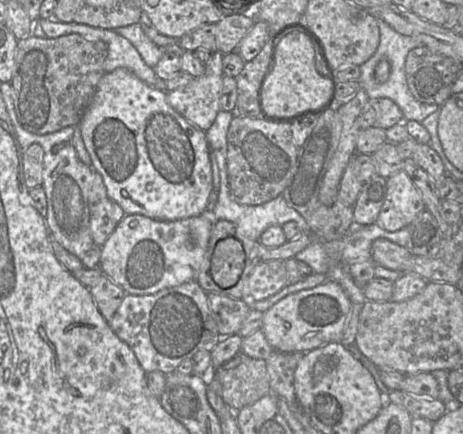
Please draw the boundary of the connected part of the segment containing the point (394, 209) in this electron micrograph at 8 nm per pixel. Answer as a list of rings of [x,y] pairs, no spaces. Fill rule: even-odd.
[[[402,170],[387,178],[387,195],[375,224],[395,232],[406,228],[422,209],[419,189]]]

